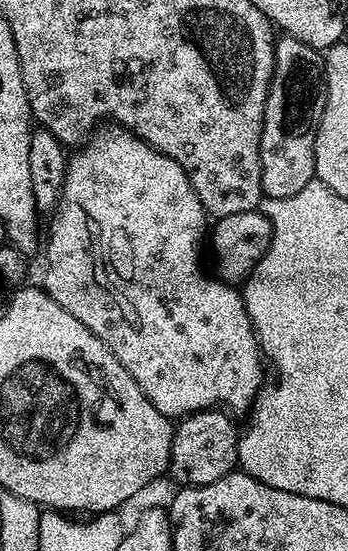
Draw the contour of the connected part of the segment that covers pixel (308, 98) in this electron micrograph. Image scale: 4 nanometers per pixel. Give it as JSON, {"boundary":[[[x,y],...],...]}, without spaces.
{"boundary":[[[280,34],[275,41],[275,68],[271,74],[271,88],[267,94],[267,104],[263,114],[261,133],[261,185],[267,199],[293,197],[300,189],[305,189],[315,179],[315,138],[321,125],[321,113],[325,113],[327,86],[325,85],[325,65],[321,52],[297,41],[297,37]]]}

